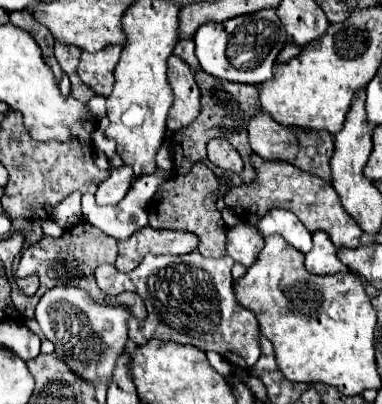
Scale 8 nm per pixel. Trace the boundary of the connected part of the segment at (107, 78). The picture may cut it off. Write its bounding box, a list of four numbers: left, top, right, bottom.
[78,44,122,96]

